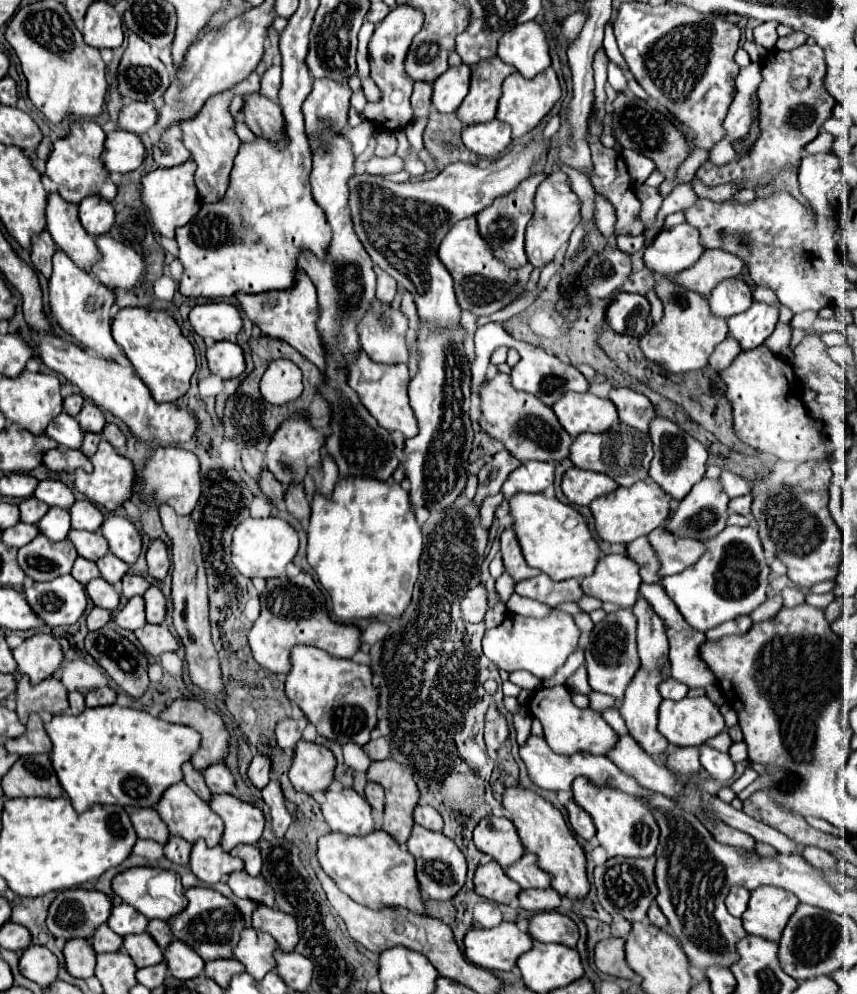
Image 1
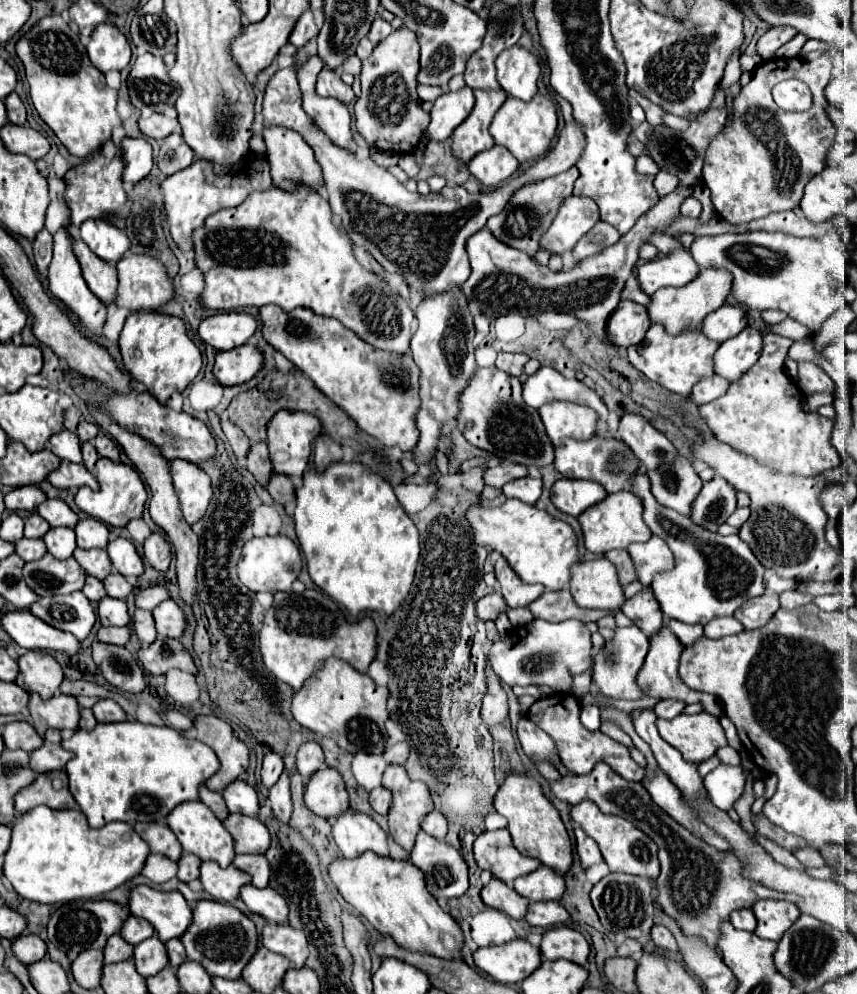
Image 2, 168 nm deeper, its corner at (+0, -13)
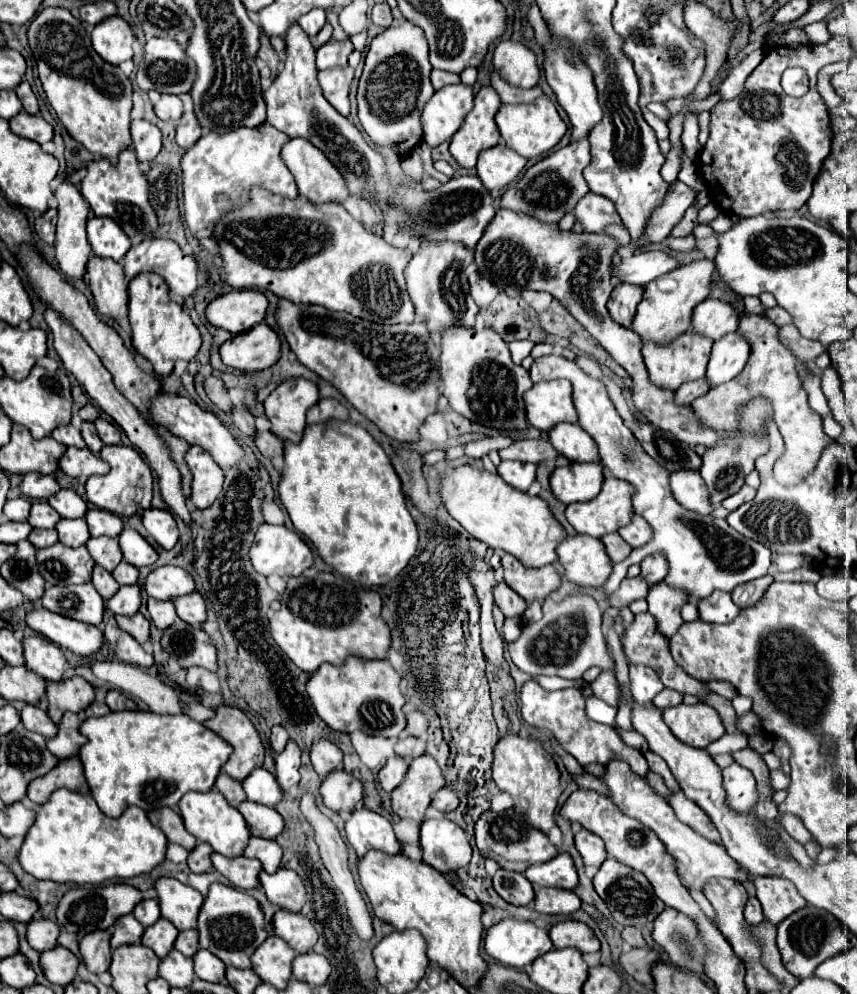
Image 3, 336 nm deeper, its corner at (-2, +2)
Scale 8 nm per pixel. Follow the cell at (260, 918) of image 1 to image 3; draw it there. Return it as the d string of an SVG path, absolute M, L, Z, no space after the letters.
M277 910L273 916L273 932L283 938L295 954L309 952L317 942L317 930L311 920L303 914L295 914L289 910Z

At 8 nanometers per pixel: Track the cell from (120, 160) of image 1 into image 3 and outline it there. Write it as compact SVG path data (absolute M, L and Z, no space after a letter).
M133 120L131 122L131 136L133 136L133 150L139 162L151 162L161 150L161 130L147 122L147 120Z

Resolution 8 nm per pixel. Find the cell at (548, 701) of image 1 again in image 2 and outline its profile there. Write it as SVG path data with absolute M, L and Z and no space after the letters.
M551 695L551 697L543 697L543 699L535 701L529 707L527 717L555 741L555 747L557 747L559 757L561 757L563 765L567 767L567 771L571 771L575 775L585 775L593 769L593 765L597 761L603 761L611 769L615 769L623 779L641 781L645 771L631 759L627 747L623 747L621 743L615 743L611 737L603 735L601 731L585 729L579 721L579 709L581 709L581 705L573 695Z

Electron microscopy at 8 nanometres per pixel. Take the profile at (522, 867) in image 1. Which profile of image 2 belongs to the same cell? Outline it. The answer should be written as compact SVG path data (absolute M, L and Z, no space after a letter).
M541 865L533 873L515 879L515 891L529 901L559 901L565 891L565 881L553 869Z

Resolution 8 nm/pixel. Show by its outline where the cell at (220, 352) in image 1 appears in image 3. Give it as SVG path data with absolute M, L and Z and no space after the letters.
M257 324L249 332L237 334L221 346L221 360L241 372L257 372L273 366L281 358L281 340L267 324Z

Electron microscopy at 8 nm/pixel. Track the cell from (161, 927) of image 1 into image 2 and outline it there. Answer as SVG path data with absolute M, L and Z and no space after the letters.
M171 939L171 941L165 943L165 947L167 947L169 963L171 963L173 967L179 967L179 965L185 961L185 949L183 949L181 941L179 941L179 939Z

